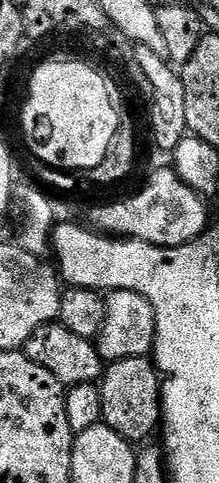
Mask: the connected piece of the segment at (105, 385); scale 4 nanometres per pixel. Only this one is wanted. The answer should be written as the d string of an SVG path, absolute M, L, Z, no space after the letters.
M128 358L108 363L99 379L103 412L101 421L131 444L141 444L153 434L153 429L163 422L161 412L161 378L157 367L149 358Z

